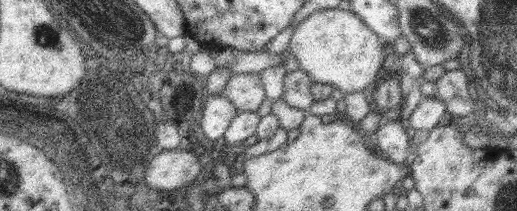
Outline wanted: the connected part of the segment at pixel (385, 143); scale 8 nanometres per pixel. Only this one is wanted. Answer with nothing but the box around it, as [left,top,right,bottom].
[372,121,412,164]

